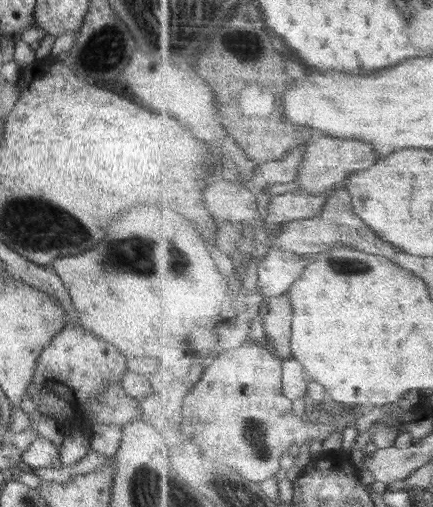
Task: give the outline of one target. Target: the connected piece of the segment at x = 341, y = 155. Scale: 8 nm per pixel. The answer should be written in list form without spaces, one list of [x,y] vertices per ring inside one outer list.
[[[323,135],[317,141],[303,144],[304,159],[300,166],[298,179],[295,184],[297,190],[316,195],[329,191],[335,186],[339,186],[343,181],[357,171],[371,168],[377,164],[378,152],[372,147],[372,144],[362,140],[335,138],[329,135]]]

